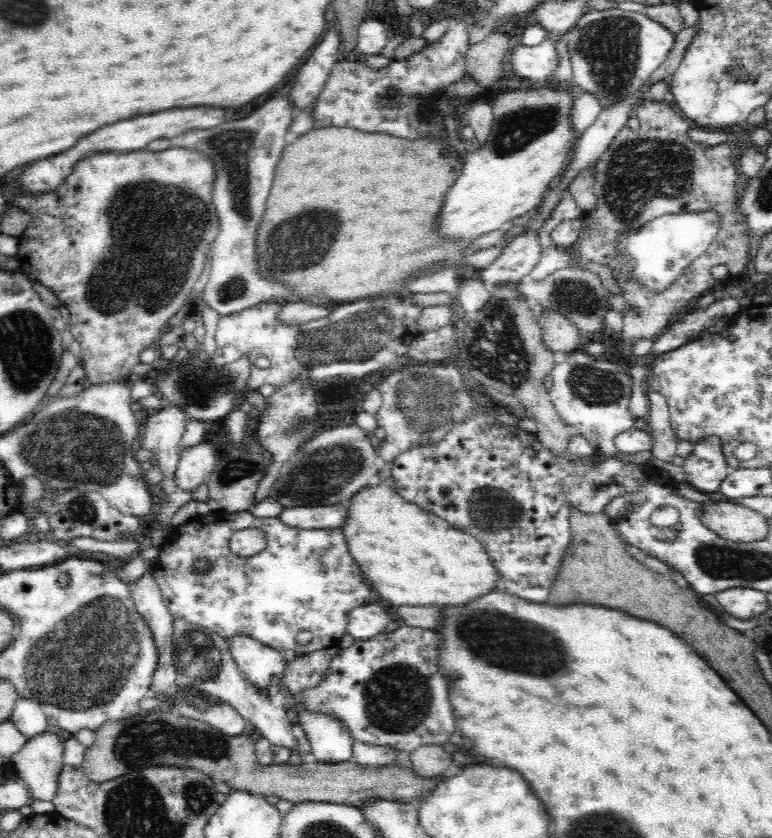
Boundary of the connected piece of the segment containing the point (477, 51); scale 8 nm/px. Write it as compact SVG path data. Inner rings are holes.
M492 32L483 42L468 48L465 55L465 76L484 92L504 78L502 64L509 48L509 36Z

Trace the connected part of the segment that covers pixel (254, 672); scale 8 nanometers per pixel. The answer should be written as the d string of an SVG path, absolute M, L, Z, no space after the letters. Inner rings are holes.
M246 634L227 638L228 650L236 666L250 683L265 693L270 684L278 684L289 655L274 650Z

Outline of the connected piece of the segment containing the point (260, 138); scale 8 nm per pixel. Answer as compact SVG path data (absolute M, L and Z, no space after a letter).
M274 98L246 120L228 120L212 130L188 129L172 138L172 146L200 153L212 163L211 203L219 229L212 243L210 277L202 290L201 300L204 308L214 310L219 318L252 308L260 302L270 303L286 297L285 286L259 276L254 262L254 234L260 214L264 212L264 198L272 184L284 134L293 116L288 98Z

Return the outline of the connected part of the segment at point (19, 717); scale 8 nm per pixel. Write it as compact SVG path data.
M20 697L15 702L11 719L27 739L46 730L48 719L42 707L31 698Z

